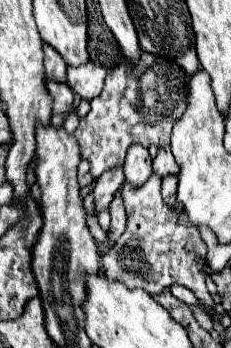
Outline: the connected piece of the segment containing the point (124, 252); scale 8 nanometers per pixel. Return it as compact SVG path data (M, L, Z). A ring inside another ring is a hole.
M153 173L139 187L123 183L121 195L127 209L127 229L115 247L103 251L103 273L113 281L121 281L129 289L139 287L151 295L169 289L173 283L179 283L191 289L205 305L213 307L213 297L205 285L207 275L201 271L207 255L205 241L201 239L197 227L189 223L189 217L183 209L169 207L161 199L161 177Z

